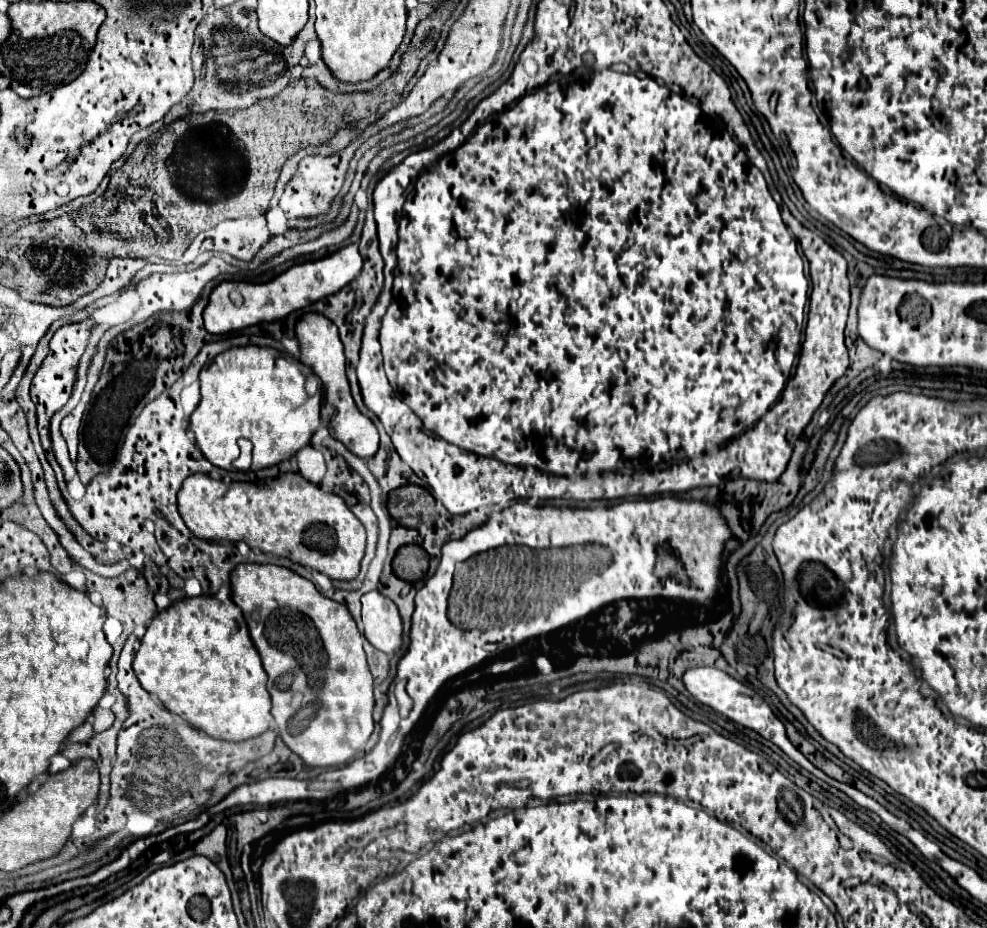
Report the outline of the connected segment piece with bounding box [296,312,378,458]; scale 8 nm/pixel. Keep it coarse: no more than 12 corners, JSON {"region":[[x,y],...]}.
{"region":[[324,314],[296,324],[300,362],[324,386],[326,428],[372,458],[378,430],[354,404],[344,346]]}

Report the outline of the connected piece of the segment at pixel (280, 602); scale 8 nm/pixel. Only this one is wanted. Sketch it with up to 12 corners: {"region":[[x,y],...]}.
{"region":[[288,568],[230,580],[282,742],[350,762],[374,730],[352,614]]}

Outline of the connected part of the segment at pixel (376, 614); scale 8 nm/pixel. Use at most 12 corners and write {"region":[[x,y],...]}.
{"region":[[378,590],[362,596],[364,636],[390,656],[402,648],[398,608]]}

